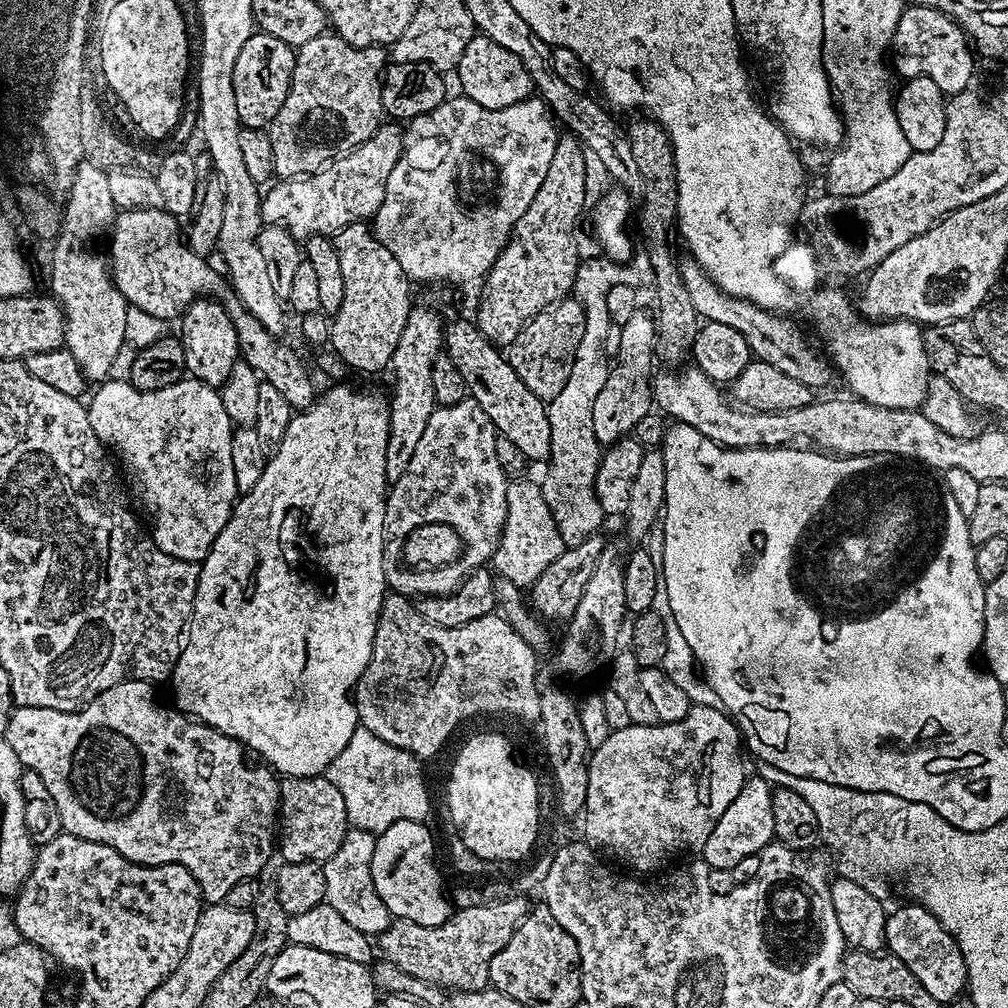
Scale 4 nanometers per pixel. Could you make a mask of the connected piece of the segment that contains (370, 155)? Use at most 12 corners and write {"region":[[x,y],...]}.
{"region":[[401,127],[311,174],[277,179],[261,221],[297,240],[371,219]]}

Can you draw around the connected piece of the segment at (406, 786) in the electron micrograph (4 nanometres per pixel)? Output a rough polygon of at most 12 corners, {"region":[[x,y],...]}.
{"region":[[358,726],[326,777],[347,823],[379,834],[424,822],[411,752]]}

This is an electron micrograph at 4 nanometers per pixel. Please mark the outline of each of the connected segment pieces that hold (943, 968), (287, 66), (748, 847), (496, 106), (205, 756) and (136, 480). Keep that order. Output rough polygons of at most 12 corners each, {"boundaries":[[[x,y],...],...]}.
{"boundaries":[[[928,908],[885,917],[887,951],[951,1005],[968,971],[954,938]],[[253,31],[234,62],[243,127],[267,129],[286,102],[293,45]],[[745,779],[701,859],[730,868],[773,843],[773,789]],[[479,34],[454,76],[469,100],[502,110],[534,92],[526,66]],[[127,679],[3,736],[61,829],[223,902],[280,787]],[[103,381],[86,404],[166,554],[238,499],[219,391]]]}

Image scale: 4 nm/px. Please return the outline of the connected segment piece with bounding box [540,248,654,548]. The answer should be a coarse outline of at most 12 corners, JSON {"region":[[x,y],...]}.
{"region":[[649,255],[588,256],[570,294],[582,339],[547,405],[546,505],[565,547],[599,531],[592,405],[610,369],[612,285],[654,285]]}

